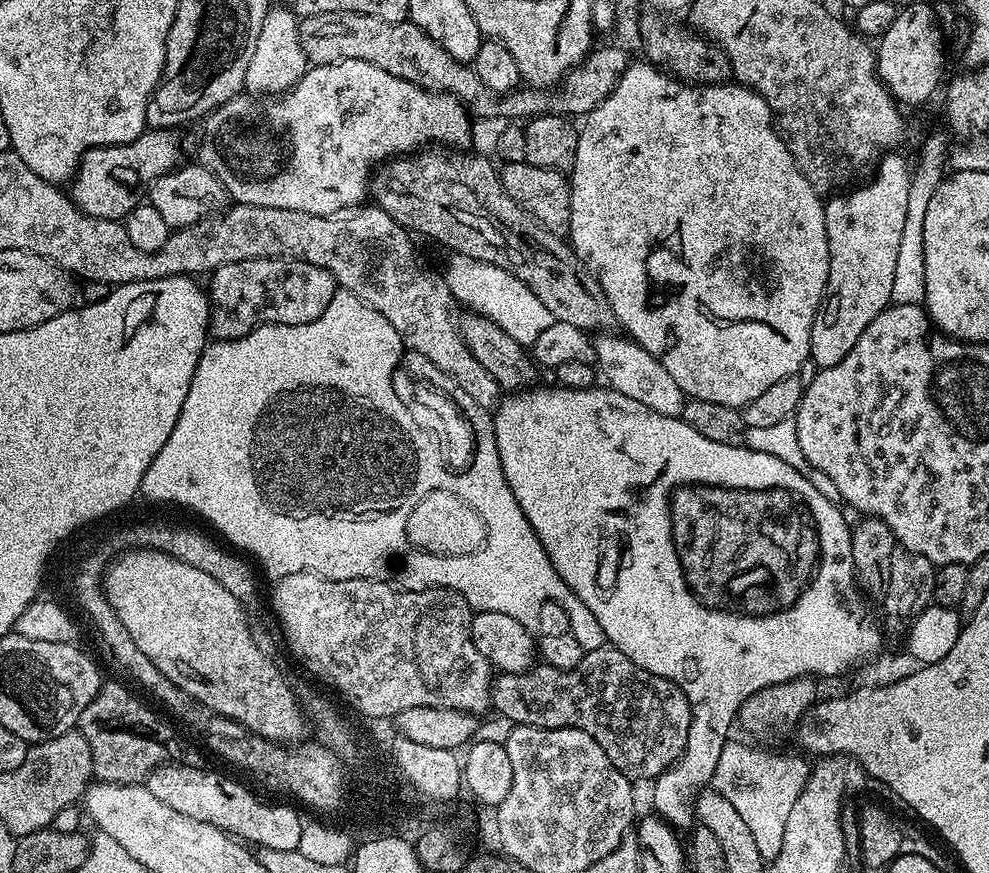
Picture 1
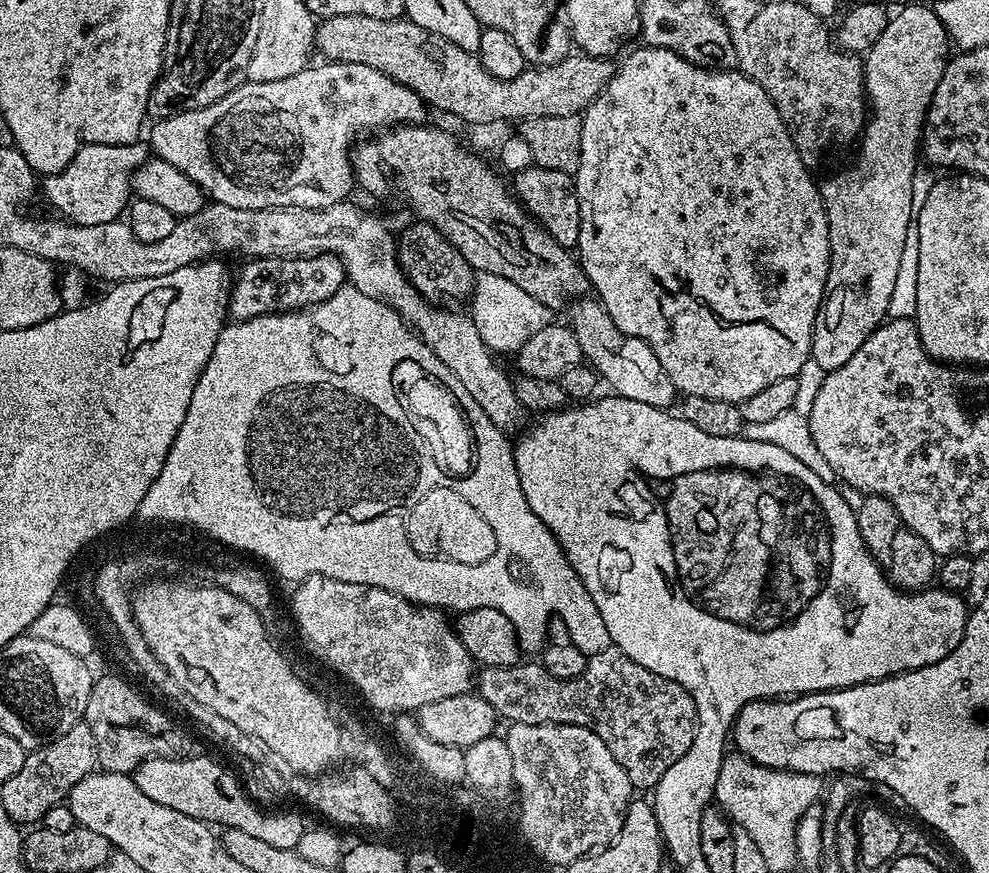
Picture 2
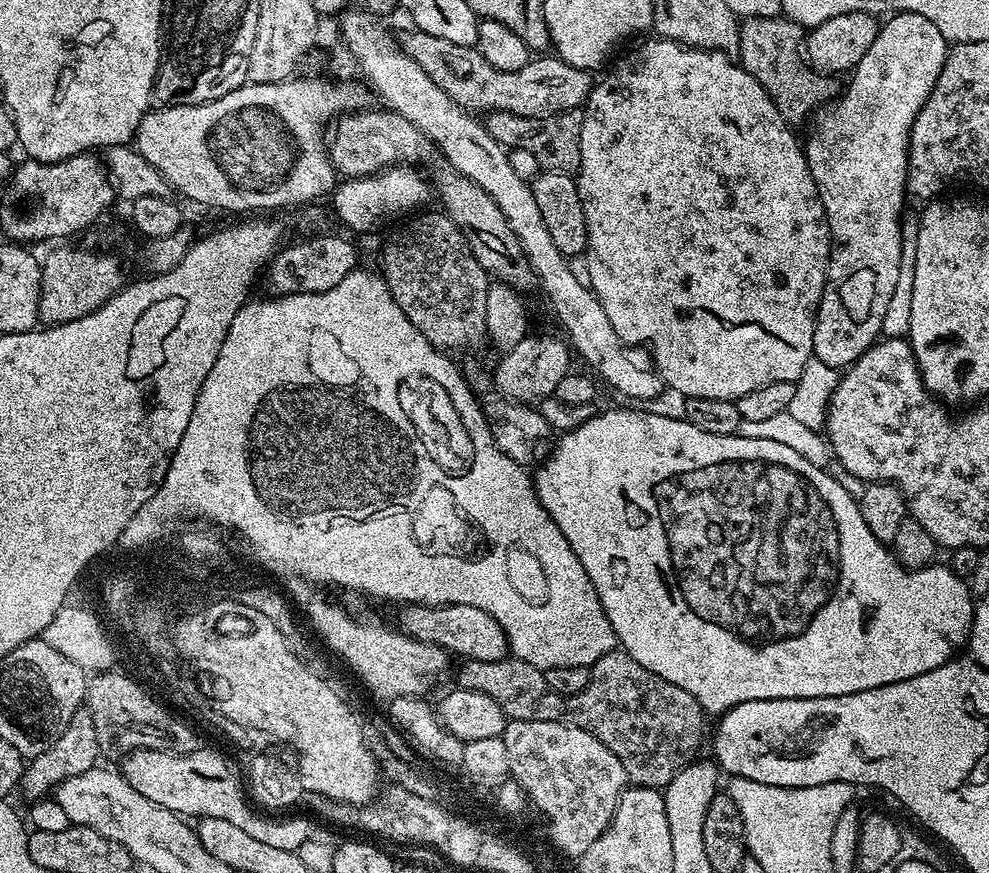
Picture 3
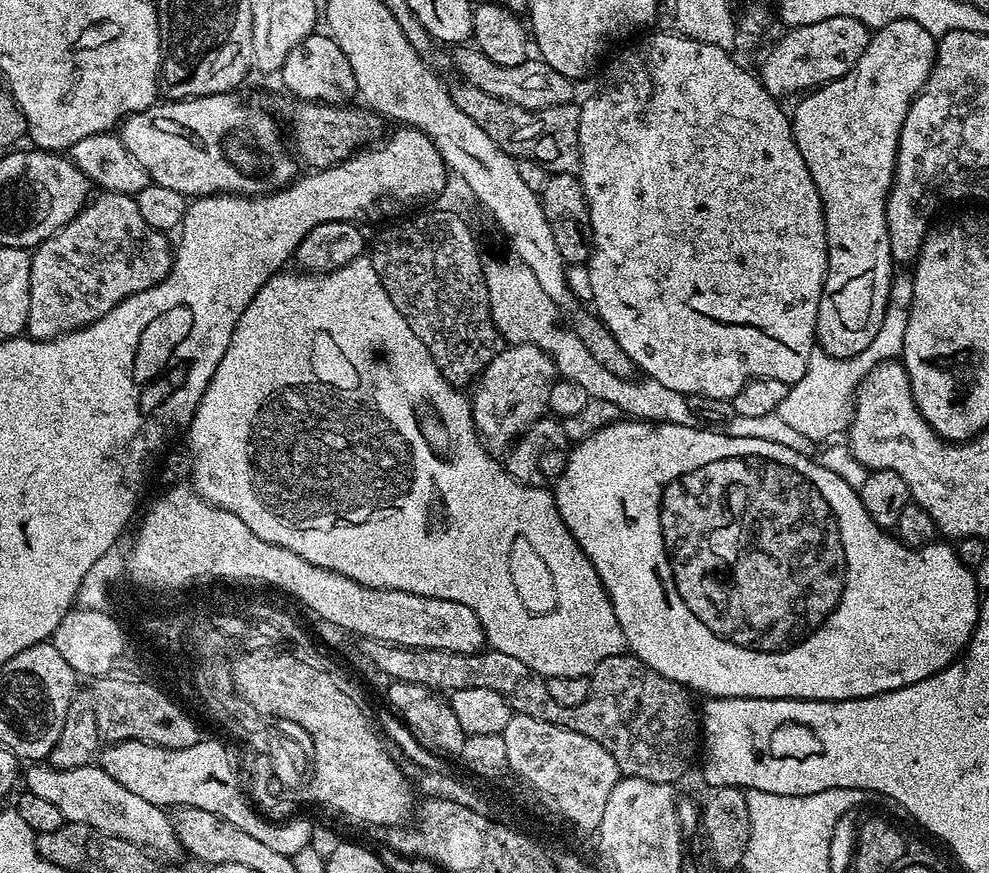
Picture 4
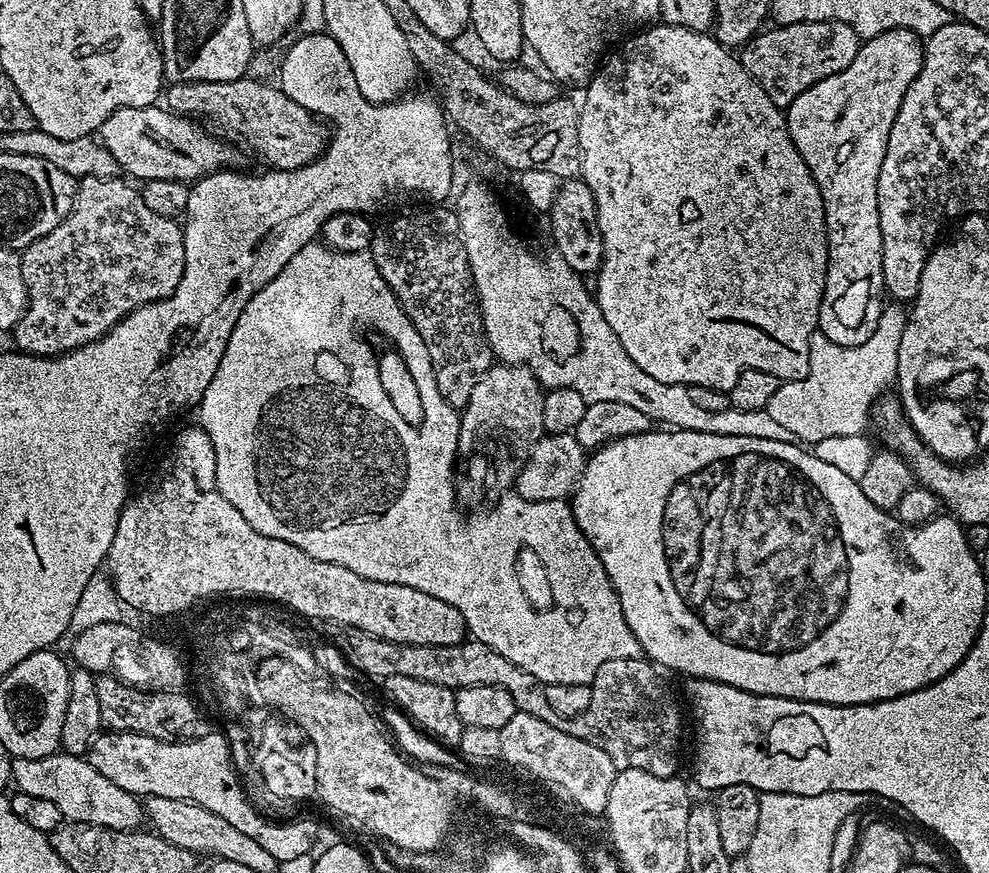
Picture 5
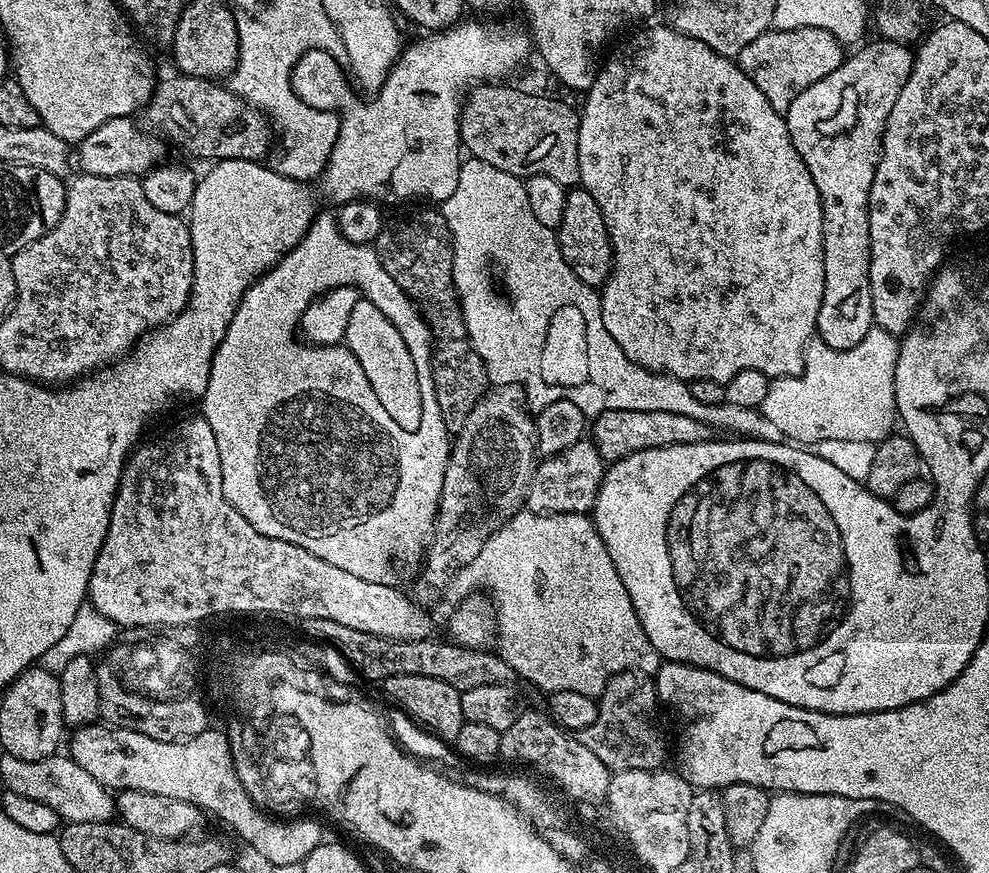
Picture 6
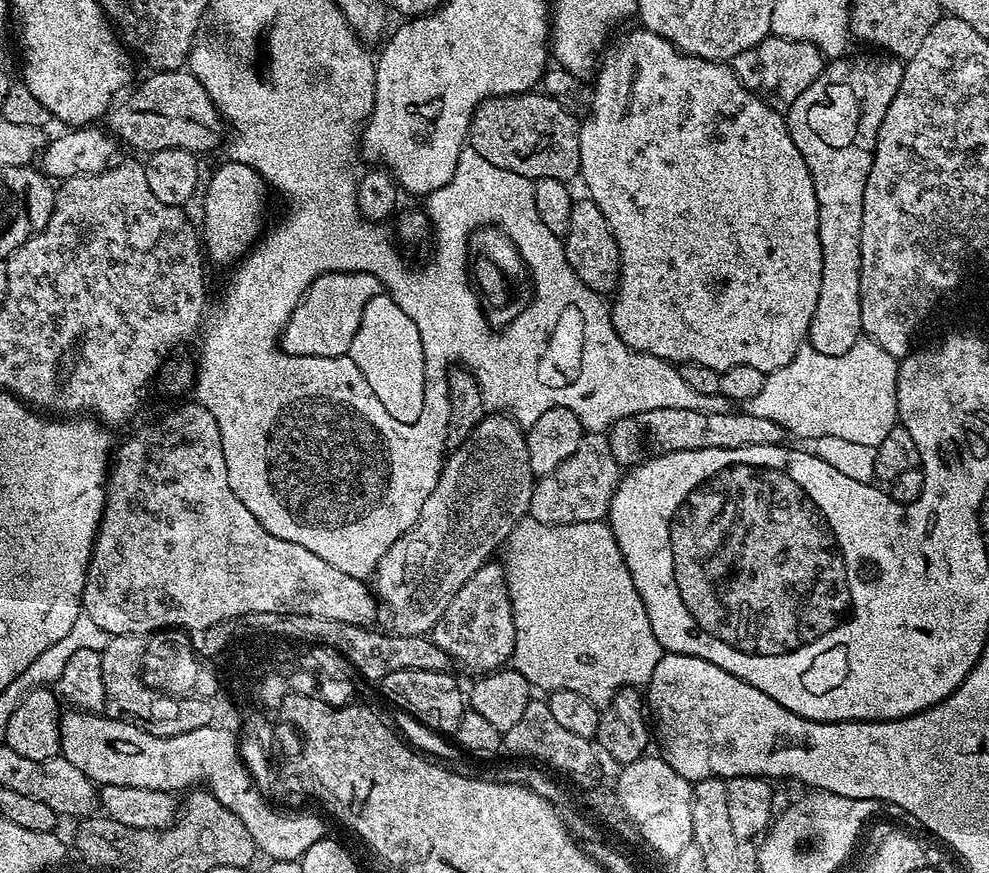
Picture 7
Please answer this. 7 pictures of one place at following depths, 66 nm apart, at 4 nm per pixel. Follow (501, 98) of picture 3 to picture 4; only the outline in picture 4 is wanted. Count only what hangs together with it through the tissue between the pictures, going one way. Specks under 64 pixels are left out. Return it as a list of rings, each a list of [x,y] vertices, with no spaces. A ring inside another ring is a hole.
[[[460,46],[453,52],[456,53],[452,56],[452,64],[463,83],[478,86],[478,90],[486,90],[486,94],[494,94],[494,98],[502,98],[514,106],[522,106],[526,110],[546,110],[573,99],[573,81],[558,74],[558,70],[542,59],[529,58],[518,66],[498,66],[498,62],[490,62],[490,58],[486,58],[486,54],[479,52],[475,46]]]

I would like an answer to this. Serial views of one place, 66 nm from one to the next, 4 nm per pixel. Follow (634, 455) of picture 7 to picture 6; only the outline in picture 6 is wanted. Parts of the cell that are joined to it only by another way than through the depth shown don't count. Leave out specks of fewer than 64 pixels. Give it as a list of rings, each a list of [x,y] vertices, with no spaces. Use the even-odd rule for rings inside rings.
[[[606,410],[590,424],[590,439],[605,462],[620,460],[638,450],[706,442],[713,436],[713,429],[702,422],[694,422],[684,414],[666,414],[666,410]]]

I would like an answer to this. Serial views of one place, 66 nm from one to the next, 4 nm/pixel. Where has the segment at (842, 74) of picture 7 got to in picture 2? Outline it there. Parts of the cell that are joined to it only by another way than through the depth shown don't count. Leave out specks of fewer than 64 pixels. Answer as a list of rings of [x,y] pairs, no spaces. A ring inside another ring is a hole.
[[[908,4],[905,6],[904,9],[901,10],[901,12],[893,11],[891,15],[889,15],[886,30],[882,30],[882,35],[879,36],[878,42],[874,42],[874,46],[872,47],[872,49],[869,52],[867,52],[867,54],[863,57],[862,63],[864,66],[864,95],[866,97],[867,107],[870,109],[870,115],[867,117],[866,123],[864,125],[864,131],[858,140],[858,145],[860,144],[860,153],[857,154],[856,161],[854,161],[853,164],[849,166],[849,168],[844,168],[841,170],[841,172],[836,172],[833,174],[833,176],[826,177],[824,180],[824,184],[822,180],[822,183],[819,185],[820,196],[824,200],[824,209],[828,212],[828,237],[830,238],[830,250],[832,251],[832,253],[830,254],[830,270],[828,271],[828,277],[826,278],[826,286],[824,287],[824,297],[822,298],[822,302],[820,303],[820,309],[818,310],[818,314],[816,315],[816,321],[814,322],[814,330],[812,331],[812,355],[810,359],[814,362],[818,362],[818,366],[822,366],[822,370],[825,372],[825,374],[833,372],[834,370],[838,370],[838,366],[846,366],[846,362],[850,362],[850,358],[854,358],[854,354],[858,351],[858,346],[862,346],[862,342],[866,342],[866,338],[870,338],[870,334],[873,332],[873,330],[880,327],[880,325],[884,323],[886,317],[888,316],[888,307],[890,306],[890,294],[894,294],[894,281],[896,279],[896,275],[898,275],[898,265],[900,259],[902,258],[902,246],[906,242],[906,230],[908,228],[913,227],[914,224],[912,191],[914,191],[918,186],[918,180],[916,180],[916,156],[918,160],[918,153],[921,151],[922,148],[922,133],[924,130],[924,121],[928,119],[928,107],[930,106],[930,102],[934,98],[934,90],[938,90],[938,82],[942,82],[942,74],[944,73],[944,67],[947,66],[950,59],[950,51],[948,52],[948,48],[950,49],[948,32],[942,26],[942,22],[938,18],[938,14],[936,13],[935,7],[928,5],[927,8],[927,6],[924,4]]]

